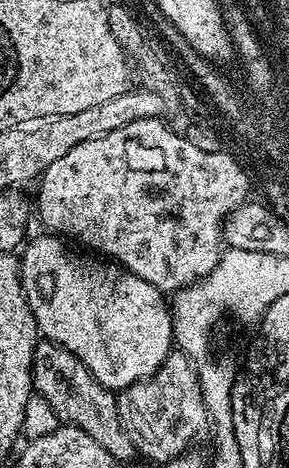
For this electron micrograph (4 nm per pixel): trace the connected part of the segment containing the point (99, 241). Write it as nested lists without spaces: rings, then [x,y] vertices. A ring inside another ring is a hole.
[[[156,117],[139,119],[135,123],[127,123],[127,127],[119,127],[119,131],[111,131],[99,139],[87,139],[87,143],[79,143],[79,147],[71,147],[71,151],[67,151],[67,155],[63,155],[63,159],[55,159],[55,163],[51,163],[51,167],[47,167],[45,172],[41,174],[39,178],[41,190],[37,193],[37,201],[35,197],[35,213],[36,216],[37,213],[41,216],[41,221],[49,228],[46,230],[50,234],[60,235],[65,239],[74,237],[79,244],[86,245],[86,247],[81,246],[86,250],[96,251],[102,258],[120,265],[122,269],[131,271],[135,275],[139,275],[139,279],[147,279],[147,283],[151,283],[151,287],[160,289],[166,295],[172,295],[196,286],[193,284],[200,277],[202,279],[208,278],[209,272],[215,267],[215,263],[219,263],[223,252],[222,226],[225,224],[226,218],[241,204],[245,203],[250,196],[248,193],[249,178],[251,177],[246,167],[237,161],[232,152],[199,151],[199,147],[195,147],[195,143],[191,143],[180,132],[176,133],[175,130],[168,129],[163,122],[164,120]],[[200,207],[209,208],[206,209],[205,214],[175,215],[175,211],[197,211]]]

